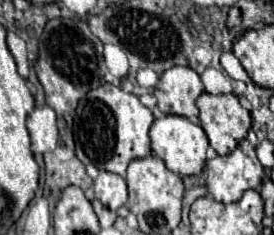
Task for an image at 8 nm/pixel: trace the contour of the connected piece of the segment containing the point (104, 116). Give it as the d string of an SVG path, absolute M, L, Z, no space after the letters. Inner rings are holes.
M106 83L98 89L92 89L78 103L74 117L76 155L84 165L92 163L96 169L112 171L124 177L130 161L152 155L150 137L148 137L152 123L154 123L152 111L144 107L136 95Z

